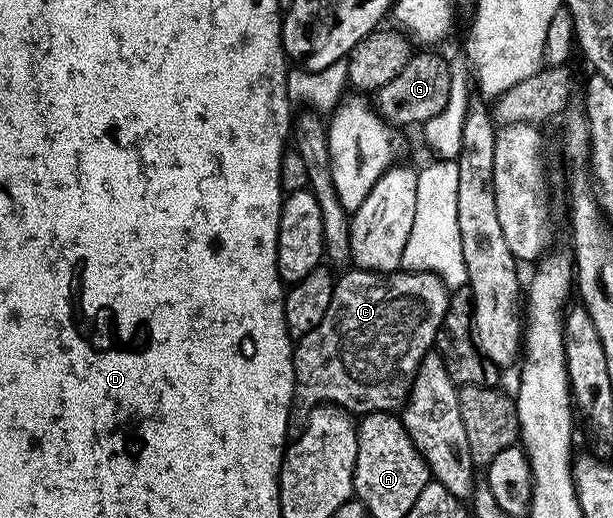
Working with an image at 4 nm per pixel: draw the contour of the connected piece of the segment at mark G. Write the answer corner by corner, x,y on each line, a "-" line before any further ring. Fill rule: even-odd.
437,52
414,53
409,59
407,68
391,80
391,84
384,86
382,90
376,91
375,106
382,118
394,127
417,126
420,127
427,120
439,116
447,104
447,96
451,92
451,80
453,74
449,66
440,58

